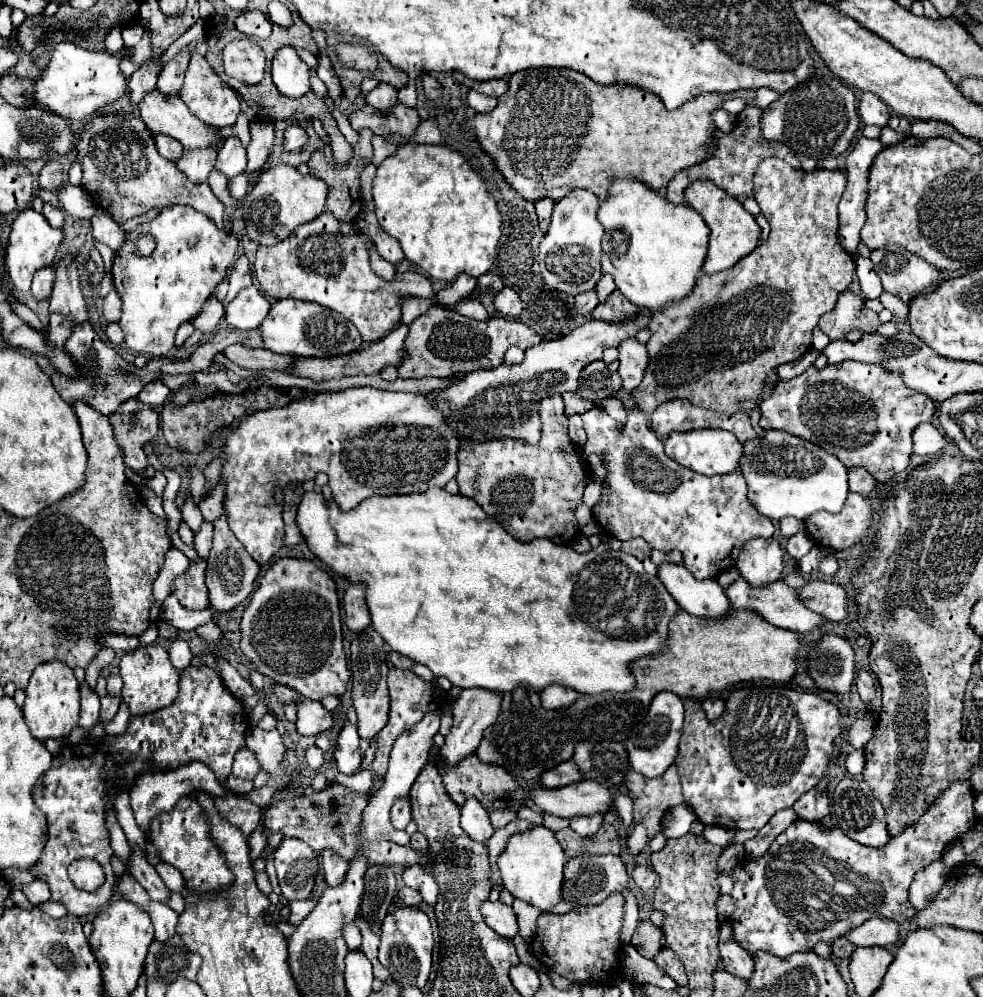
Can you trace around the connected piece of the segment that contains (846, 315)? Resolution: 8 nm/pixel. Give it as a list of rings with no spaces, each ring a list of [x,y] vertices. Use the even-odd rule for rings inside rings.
[[[848,290],[838,296],[834,310],[824,314],[820,320],[820,328],[828,336],[844,336],[846,332],[854,329],[876,332],[878,326],[880,326],[878,314],[864,306],[864,300],[860,296]],[[862,313],[865,328],[862,328]]]

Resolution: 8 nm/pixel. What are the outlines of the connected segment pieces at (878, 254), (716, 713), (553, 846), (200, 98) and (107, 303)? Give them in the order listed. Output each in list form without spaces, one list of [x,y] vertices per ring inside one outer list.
[[[902,246],[878,248],[870,254],[870,260],[884,290],[906,304],[920,292],[930,290],[930,284],[934,284],[940,274],[932,264],[908,250],[902,250]]]
[[[708,696],[708,698],[702,702],[702,706],[704,706],[704,712],[706,712],[706,716],[708,716],[710,720],[720,718],[720,714],[724,712],[724,700],[722,700],[722,698],[716,698],[716,696]]]
[[[536,826],[528,832],[520,832],[508,838],[504,852],[498,856],[498,870],[504,880],[504,888],[514,896],[532,906],[538,906],[542,912],[550,910],[562,900],[562,868],[566,864],[566,854],[560,848],[554,832]]]
[[[198,52],[192,54],[192,60],[188,64],[188,70],[186,70],[186,80],[184,80],[178,96],[184,100],[188,110],[198,120],[202,120],[202,122],[206,122],[208,126],[214,126],[214,128],[234,126],[234,122],[240,114],[240,100],[236,96],[236,92],[224,80],[220,80],[220,76],[216,76],[212,66]]]
[[[110,290],[108,296],[104,298],[104,318],[106,322],[118,322],[120,318],[120,298],[116,290]]]

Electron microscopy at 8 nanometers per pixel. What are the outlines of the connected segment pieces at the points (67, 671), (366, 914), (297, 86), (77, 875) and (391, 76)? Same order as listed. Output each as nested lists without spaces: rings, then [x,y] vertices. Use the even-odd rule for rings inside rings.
[[[58,660],[44,662],[42,666],[38,666],[28,682],[26,702],[22,710],[34,738],[46,742],[48,738],[68,736],[68,732],[74,726],[78,726],[78,716],[80,716],[80,684],[74,678],[74,670]]]
[[[368,866],[364,880],[366,884],[358,916],[368,920],[372,930],[378,930],[396,896],[398,880],[394,874],[394,866]]]
[[[282,46],[272,60],[272,78],[276,88],[290,98],[298,98],[310,90],[308,66],[298,58],[292,46]]]
[[[82,858],[82,860],[72,862],[68,866],[68,876],[78,890],[86,890],[86,892],[98,890],[106,880],[102,866],[90,858]]]
[[[380,62],[378,64],[378,70],[374,70],[372,76],[376,76],[380,82],[386,82],[386,84],[396,86],[396,88],[402,88],[408,82],[408,74],[404,70],[400,70],[400,68],[390,66],[388,62]]]

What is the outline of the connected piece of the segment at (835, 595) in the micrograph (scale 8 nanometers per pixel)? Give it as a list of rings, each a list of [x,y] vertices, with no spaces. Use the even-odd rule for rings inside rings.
[[[808,580],[802,588],[796,590],[796,594],[806,608],[824,616],[826,620],[842,622],[846,618],[846,592],[838,584]]]

